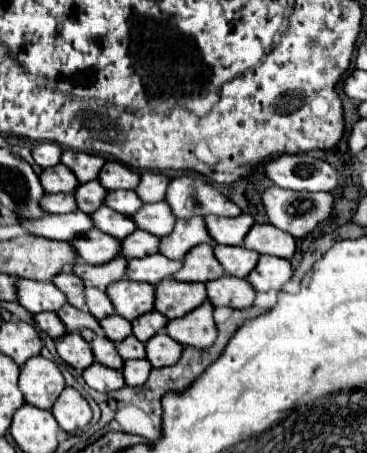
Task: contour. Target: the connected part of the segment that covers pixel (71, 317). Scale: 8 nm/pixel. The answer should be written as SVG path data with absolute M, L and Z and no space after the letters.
M66 304L62 310L58 310L58 316L60 316L60 320L66 324L68 332L80 332L80 330L84 330L84 328L90 328L90 330L94 330L96 334L104 334L100 322L94 320L92 314L82 312L82 310L78 310L78 308L70 306L70 304Z

